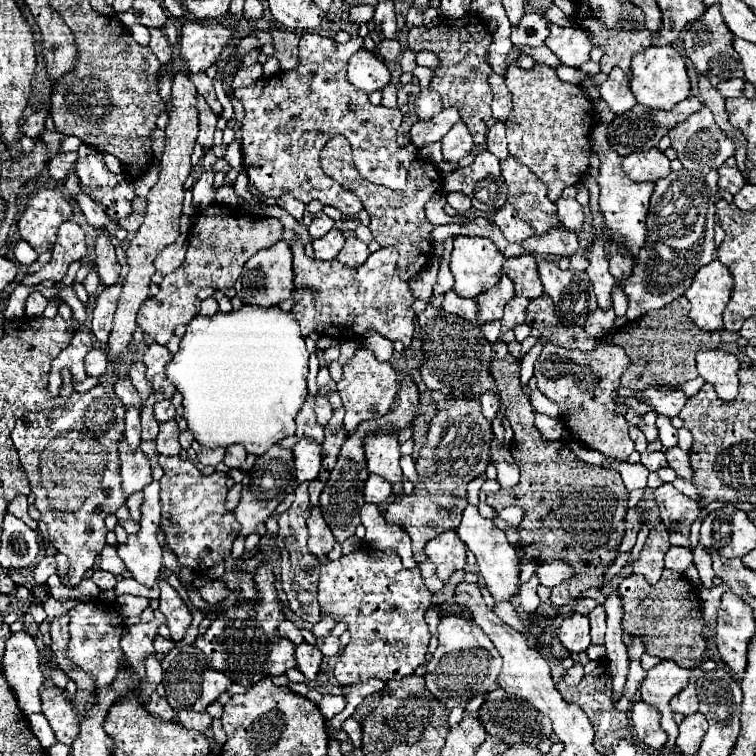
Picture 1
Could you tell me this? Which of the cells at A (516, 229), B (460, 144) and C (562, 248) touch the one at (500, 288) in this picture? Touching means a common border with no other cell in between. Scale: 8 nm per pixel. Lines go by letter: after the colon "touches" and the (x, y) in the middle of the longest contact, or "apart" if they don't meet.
A: apart
B: apart
C: apart

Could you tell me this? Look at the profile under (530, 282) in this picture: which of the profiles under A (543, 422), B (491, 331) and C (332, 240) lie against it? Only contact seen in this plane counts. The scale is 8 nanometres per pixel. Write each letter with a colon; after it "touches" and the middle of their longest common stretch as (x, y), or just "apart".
A: apart
B: apart
C: apart

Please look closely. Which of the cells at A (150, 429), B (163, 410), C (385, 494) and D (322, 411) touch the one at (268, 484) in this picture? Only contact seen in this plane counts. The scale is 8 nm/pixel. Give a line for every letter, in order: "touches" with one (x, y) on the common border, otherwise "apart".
A: apart
B: apart
C: apart
D: apart

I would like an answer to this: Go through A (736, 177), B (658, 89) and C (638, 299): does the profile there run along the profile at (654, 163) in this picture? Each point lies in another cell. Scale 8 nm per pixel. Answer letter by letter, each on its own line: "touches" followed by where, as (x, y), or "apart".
A: apart
B: apart
C: touches (663, 176)

